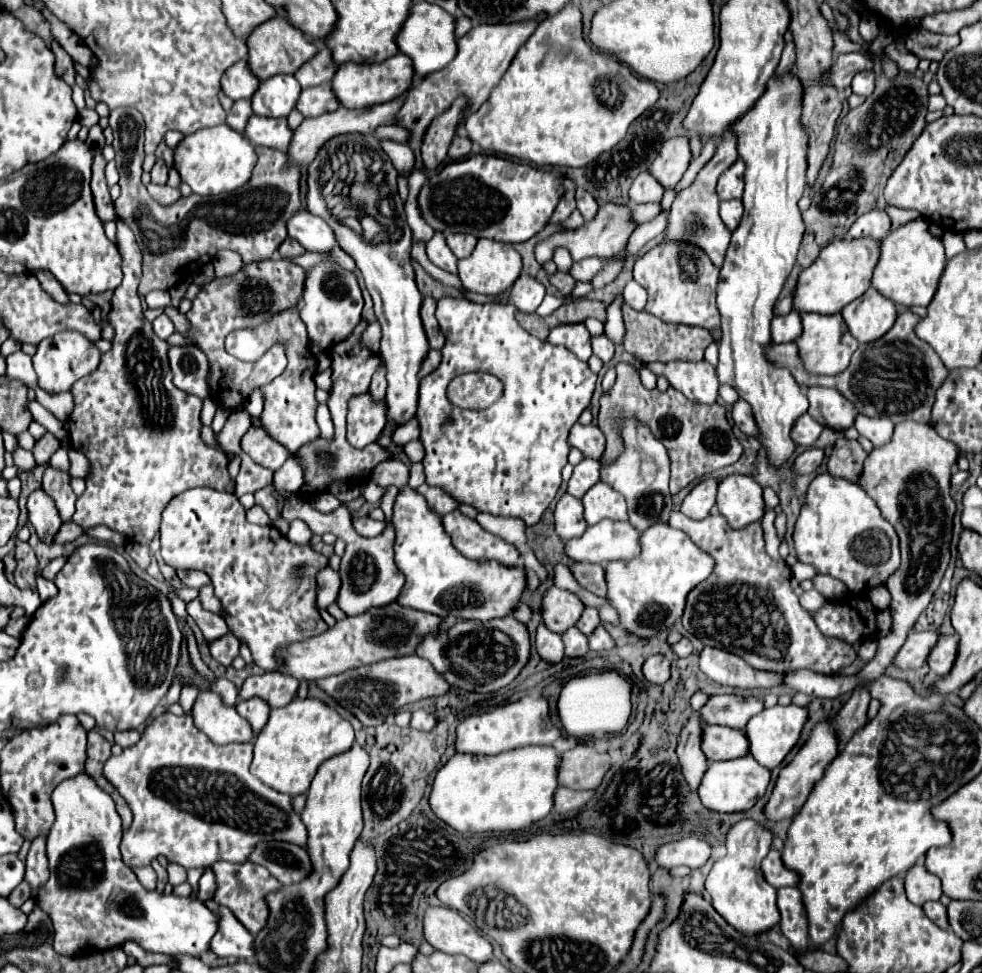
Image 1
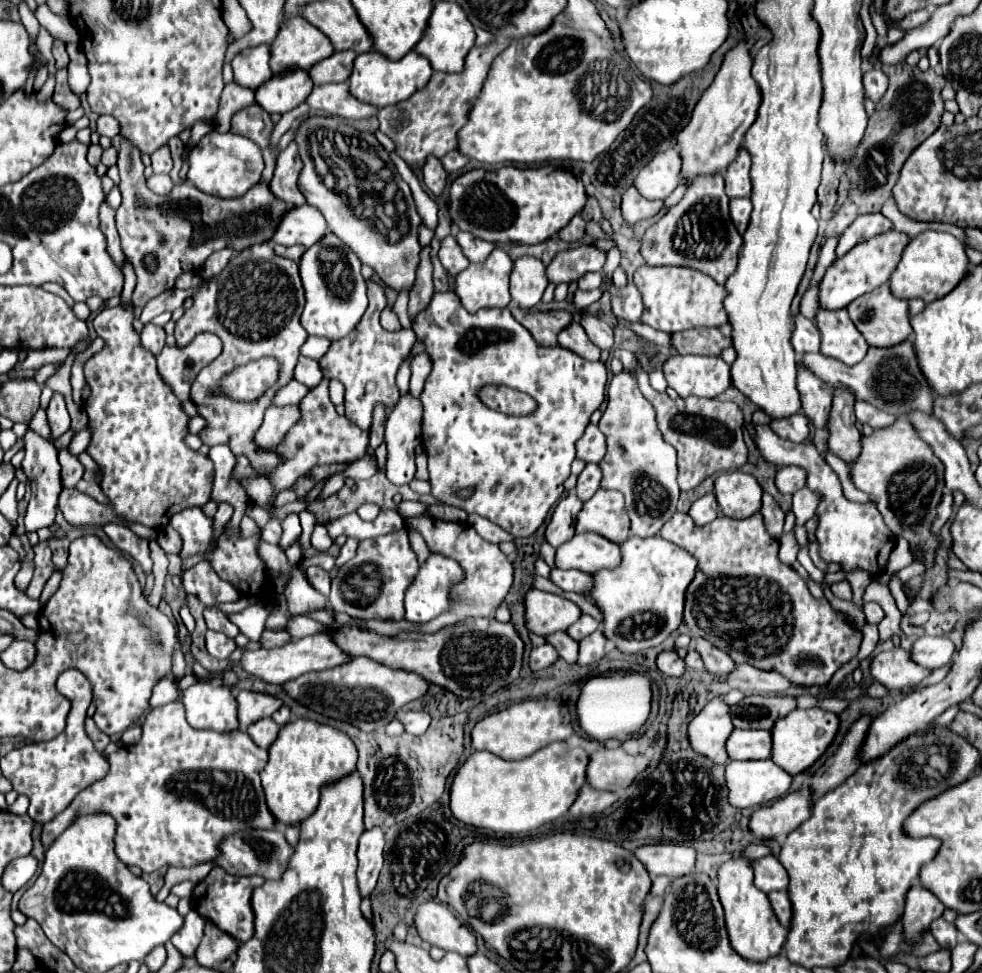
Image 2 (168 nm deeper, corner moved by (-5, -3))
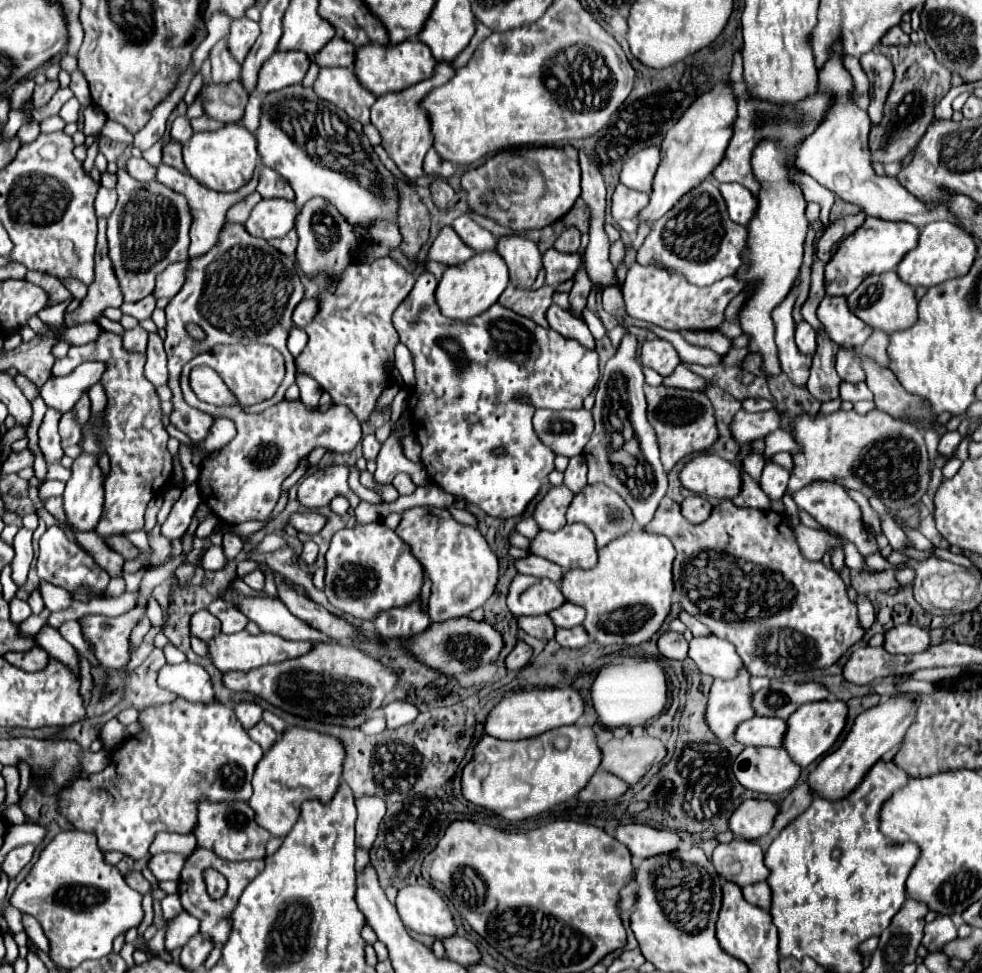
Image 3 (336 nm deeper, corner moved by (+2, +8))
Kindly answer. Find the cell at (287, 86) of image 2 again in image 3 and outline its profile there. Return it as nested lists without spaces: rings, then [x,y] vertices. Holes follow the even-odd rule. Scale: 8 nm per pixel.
[[[275,52],[259,70],[257,92],[267,94],[291,84],[299,84],[311,60],[305,52]]]

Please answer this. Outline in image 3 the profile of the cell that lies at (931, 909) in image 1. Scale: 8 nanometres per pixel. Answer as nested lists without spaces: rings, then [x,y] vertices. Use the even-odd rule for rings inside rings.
[[[937,916],[933,922],[925,926],[923,946],[927,948],[927,952],[941,952],[945,944],[953,942],[955,938],[957,938],[957,926],[953,924],[953,920],[947,916]]]

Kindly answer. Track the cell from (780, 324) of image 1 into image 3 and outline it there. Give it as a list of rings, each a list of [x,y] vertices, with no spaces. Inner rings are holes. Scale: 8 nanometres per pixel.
[[[807,322],[797,324],[795,340],[797,340],[799,350],[801,350],[801,352],[805,352],[805,354],[813,354],[813,352],[815,352],[815,348],[817,348],[817,332],[815,332]]]

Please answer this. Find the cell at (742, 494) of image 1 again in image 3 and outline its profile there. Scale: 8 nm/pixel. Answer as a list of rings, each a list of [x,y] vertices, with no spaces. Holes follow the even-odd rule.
[[[699,454],[685,462],[679,482],[689,492],[707,498],[735,498],[741,490],[741,468],[715,454]]]

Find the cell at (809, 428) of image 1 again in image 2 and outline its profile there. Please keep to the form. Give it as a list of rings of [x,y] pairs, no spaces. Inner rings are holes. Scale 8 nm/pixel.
[[[796,413],[788,419],[778,419],[774,423],[770,423],[770,427],[776,431],[778,437],[782,439],[790,439],[794,443],[804,443],[810,435],[810,427],[808,427],[808,419],[802,413]]]

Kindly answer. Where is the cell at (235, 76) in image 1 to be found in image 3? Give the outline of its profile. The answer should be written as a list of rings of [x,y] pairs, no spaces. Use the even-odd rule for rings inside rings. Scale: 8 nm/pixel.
[[[239,18],[239,20],[233,20],[231,26],[229,26],[229,50],[233,52],[233,58],[237,62],[245,60],[247,52],[251,50],[253,42],[257,40],[259,36],[259,24],[249,20],[249,18]]]

